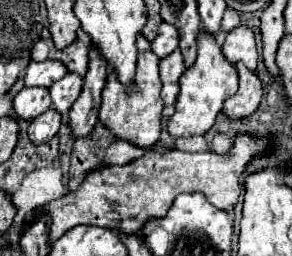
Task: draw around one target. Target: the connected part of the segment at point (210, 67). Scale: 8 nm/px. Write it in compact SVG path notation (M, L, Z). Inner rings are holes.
M203 28L197 36L197 60L183 72L179 86L181 90L175 102L175 114L169 118L167 126L169 134L175 138L205 134L213 126L215 116L221 112L223 102L237 90L237 68L223 56L217 38Z

